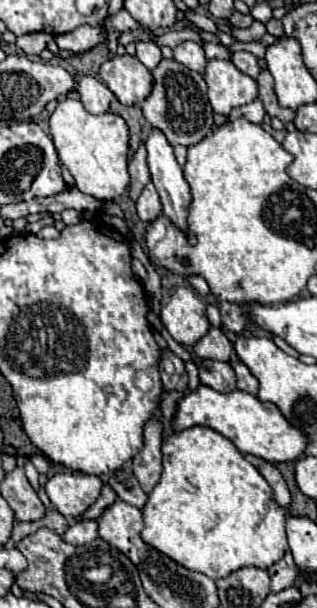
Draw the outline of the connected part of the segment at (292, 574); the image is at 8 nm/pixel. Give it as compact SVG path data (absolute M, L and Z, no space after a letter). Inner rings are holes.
M286 550L284 556L268 568L268 574L272 580L270 592L280 592L280 590L292 588L296 584L296 576L298 576L298 568L292 560L292 554Z

